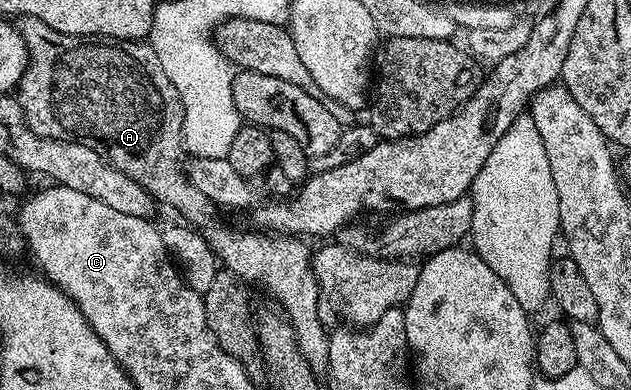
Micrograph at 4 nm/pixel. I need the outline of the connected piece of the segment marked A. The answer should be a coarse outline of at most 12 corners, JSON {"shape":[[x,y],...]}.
{"shape":[[35,16],[25,127],[92,146],[289,316],[330,367],[312,248],[241,232],[186,174],[182,99],[150,43]]}

